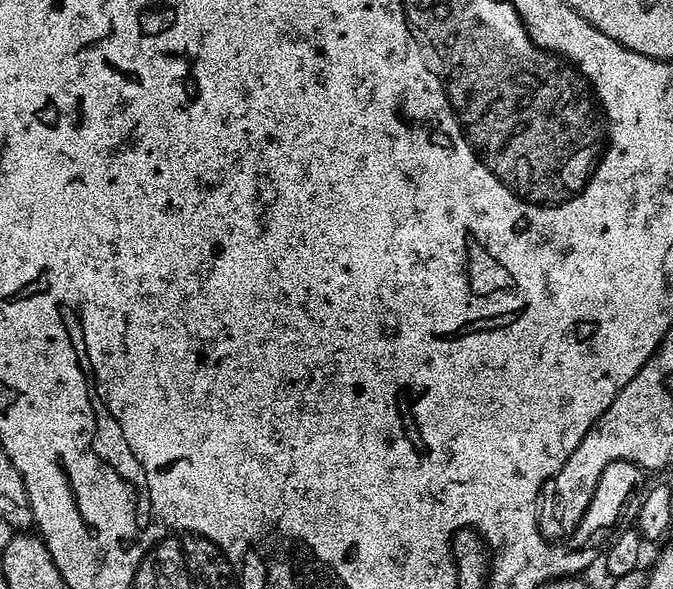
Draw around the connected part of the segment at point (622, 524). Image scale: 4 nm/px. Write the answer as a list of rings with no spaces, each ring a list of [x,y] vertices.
[[[625,460],[610,462],[595,486],[594,497],[591,499],[590,506],[587,507],[586,514],[579,520],[572,535],[567,537],[563,544],[546,543],[546,551],[562,552],[565,556],[569,551],[578,552],[578,562],[574,566],[575,571],[582,572],[595,561],[597,563],[602,554],[601,550],[607,549],[614,538],[633,523],[638,507],[635,500],[640,492],[638,488],[642,482],[642,476],[644,476],[643,469],[634,463]]]

